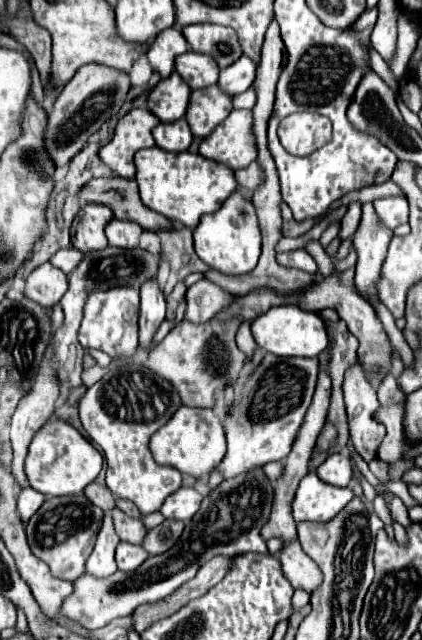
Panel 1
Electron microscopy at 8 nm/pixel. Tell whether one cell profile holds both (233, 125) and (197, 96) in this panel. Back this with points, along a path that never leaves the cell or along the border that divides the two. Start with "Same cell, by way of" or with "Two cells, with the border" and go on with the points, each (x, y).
Two cells, with the border (203, 139), (209, 136), (218, 127), (218, 124), (221, 124), (228, 117), (228, 114), (233, 109)

